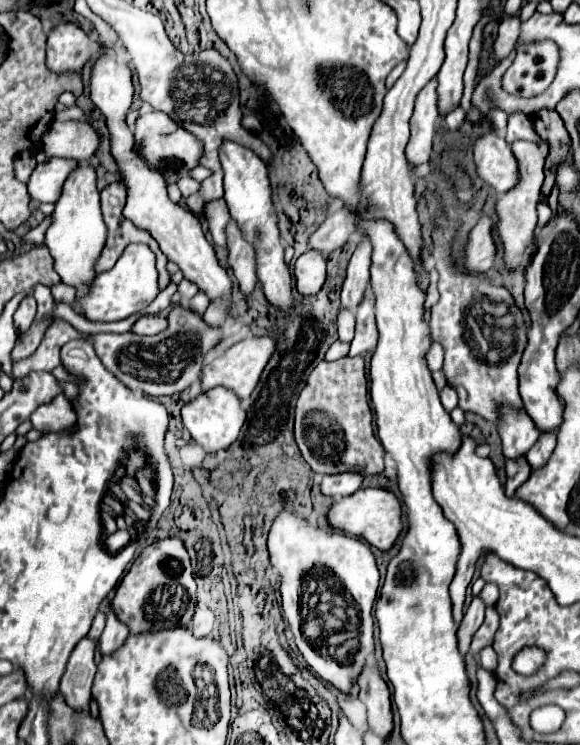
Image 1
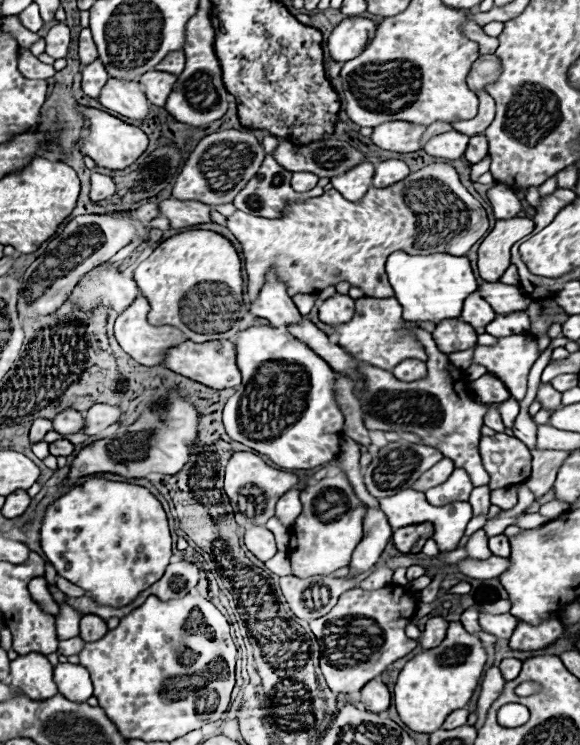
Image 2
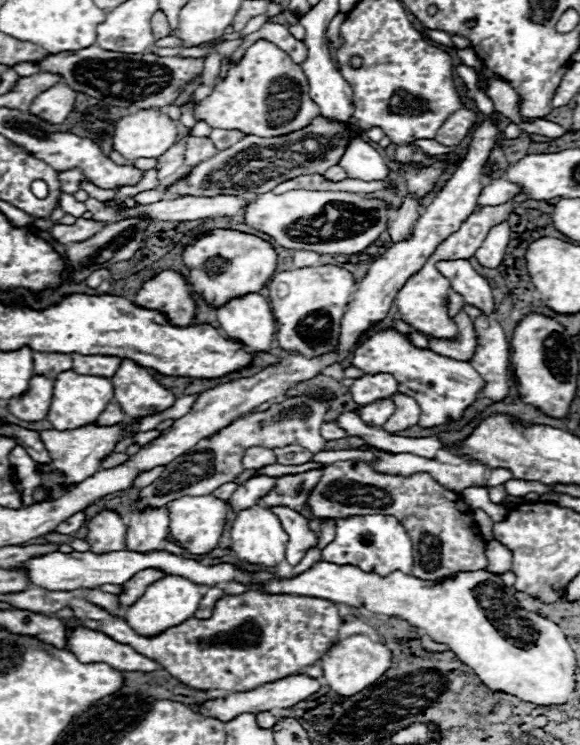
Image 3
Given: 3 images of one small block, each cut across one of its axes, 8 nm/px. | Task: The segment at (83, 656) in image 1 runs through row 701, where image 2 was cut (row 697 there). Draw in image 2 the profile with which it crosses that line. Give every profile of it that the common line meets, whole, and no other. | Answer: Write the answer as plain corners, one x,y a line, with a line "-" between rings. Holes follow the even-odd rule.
58,664
54,668
54,680
58,682
58,690
72,702
86,702
92,696
92,682
88,670
80,664

